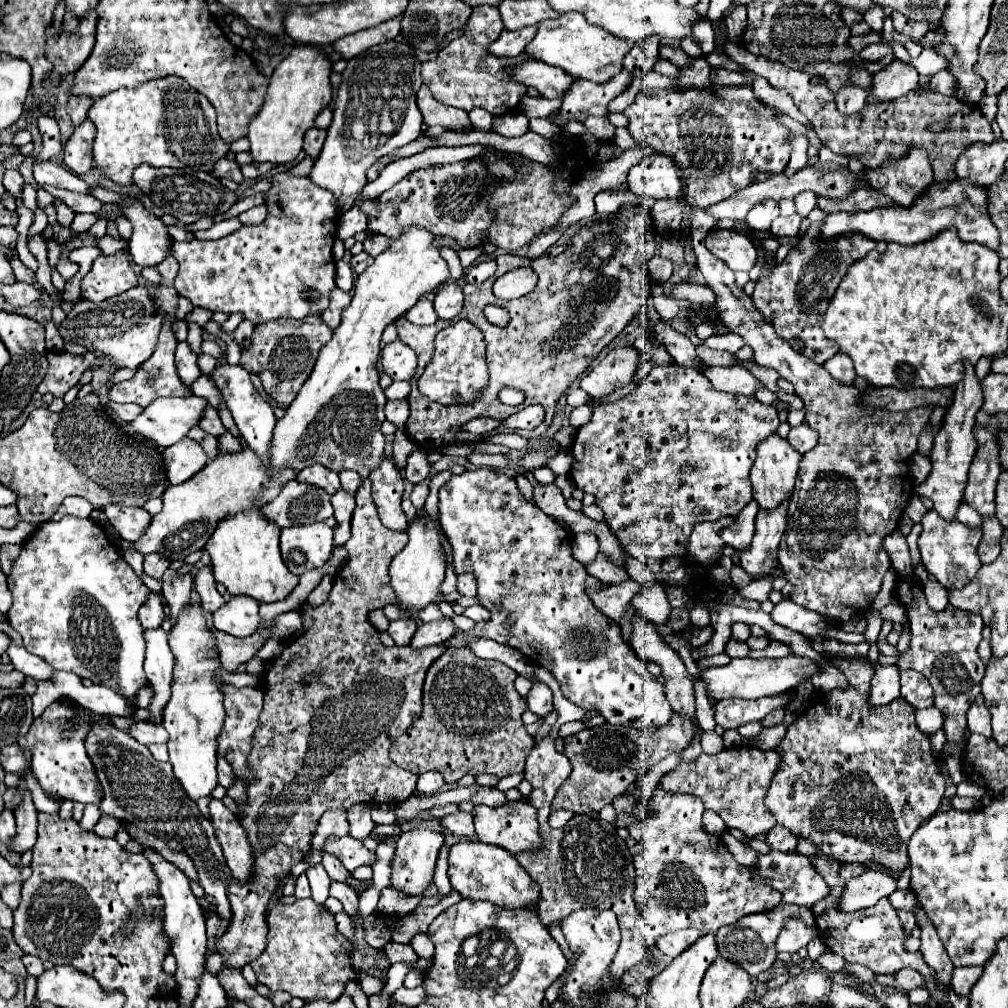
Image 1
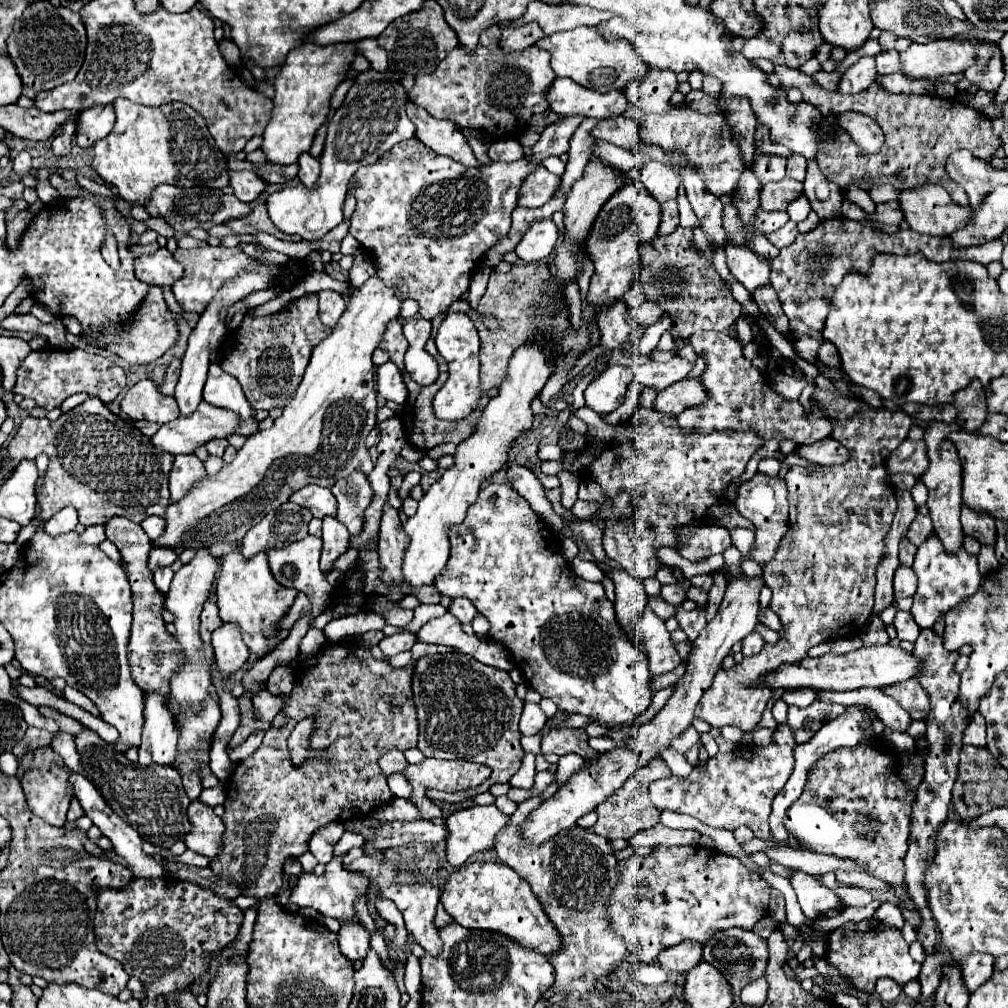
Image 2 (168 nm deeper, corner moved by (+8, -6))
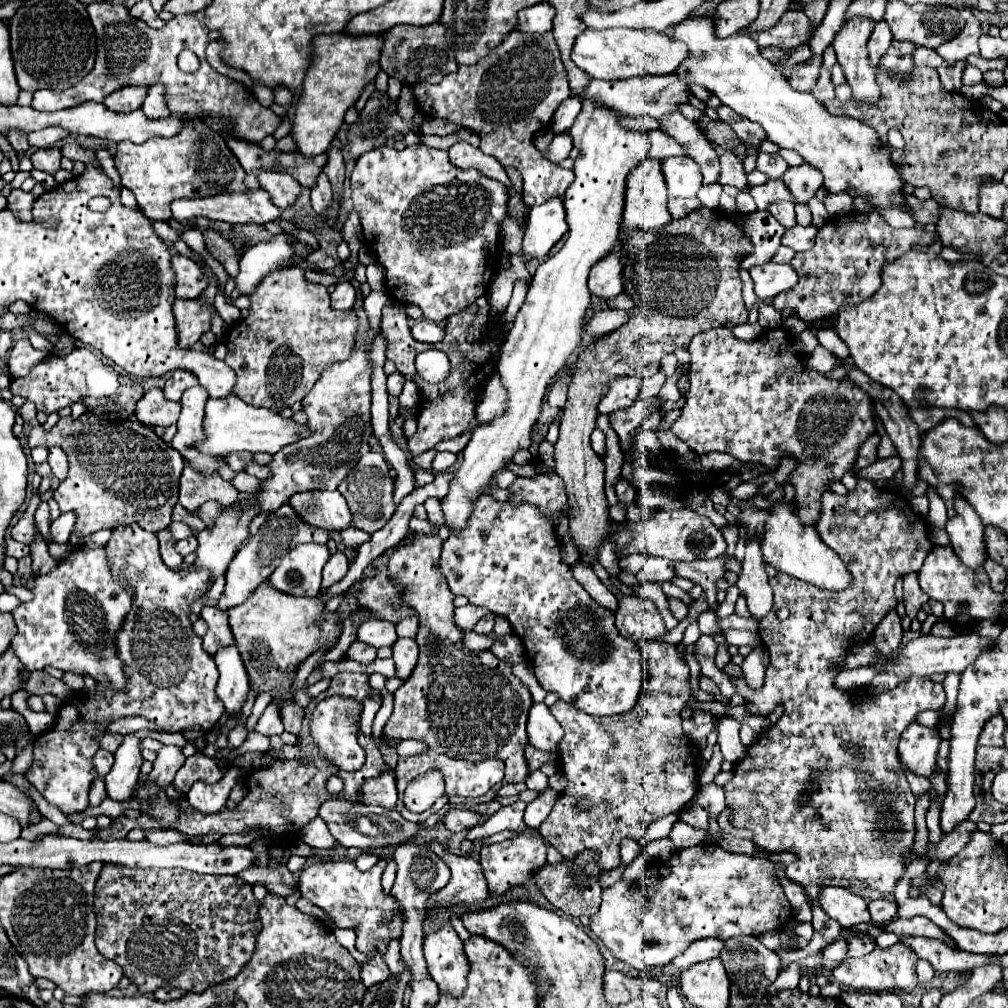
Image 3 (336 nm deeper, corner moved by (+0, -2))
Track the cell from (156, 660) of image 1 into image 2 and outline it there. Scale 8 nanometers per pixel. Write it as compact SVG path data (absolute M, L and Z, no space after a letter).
M159 694L145 696L145 726L141 748L151 752L153 764L171 766L177 752L177 730L171 714L165 710L163 698Z

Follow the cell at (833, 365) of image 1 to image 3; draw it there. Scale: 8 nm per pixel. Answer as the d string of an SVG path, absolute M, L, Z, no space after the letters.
M829 328L829 330L819 330L817 332L817 340L819 340L819 344L823 346L823 348L827 348L831 354L835 354L837 358L843 358L843 360L847 360L849 358L849 348L841 342L841 338L837 336L837 332L833 330L833 328Z

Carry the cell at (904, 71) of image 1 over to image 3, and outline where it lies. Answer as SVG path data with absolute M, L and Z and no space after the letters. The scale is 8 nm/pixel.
M973 16L973 18L967 20L961 34L957 34L953 40L949 40L949 42L945 42L937 48L937 54L941 58L945 58L947 64L955 64L957 60L963 60L971 54L979 54L977 40L979 40L981 34L983 34L981 32L981 22Z

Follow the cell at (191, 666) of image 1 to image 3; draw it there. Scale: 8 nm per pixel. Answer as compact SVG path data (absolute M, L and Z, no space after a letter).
M251 506L245 512L235 510L229 514L221 514L215 526L207 526L197 534L199 546L195 550L195 566L209 570L209 586L217 576L223 576L227 572L229 562L237 554L243 540L249 536L247 526L257 512L259 508Z

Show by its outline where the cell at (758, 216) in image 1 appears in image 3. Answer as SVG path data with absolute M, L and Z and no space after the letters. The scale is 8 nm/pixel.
M809 164L789 168L783 174L783 182L789 188L795 202L809 202L815 196L815 190L823 184L823 176Z

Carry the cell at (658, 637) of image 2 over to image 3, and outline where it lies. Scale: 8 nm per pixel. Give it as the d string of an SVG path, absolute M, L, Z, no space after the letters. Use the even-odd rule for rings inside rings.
M647 642L645 646L647 654L647 670L649 680L645 682L643 696L639 698L637 706L629 710L629 714L611 716L611 718L589 718L589 714L577 710L575 706L569 706L563 700L557 700L549 710L565 730L557 750L561 756L561 772L569 778L567 790L561 792L559 800L555 802L549 818L539 826L541 834L553 844L565 858L573 858L573 854L591 848L599 854L599 864L603 870L617 868L621 864L619 858L619 840L629 836L633 840L641 840L651 826L651 822L681 810L687 806L687 802L695 796L695 788L691 784L695 774L695 760L699 750L695 750L693 742L683 734L681 730L681 710L685 702L689 700L689 666L679 654L675 644L667 642ZM579 796L587 796L593 800L593 808L585 814L579 814L579 808L575 808L575 802Z

